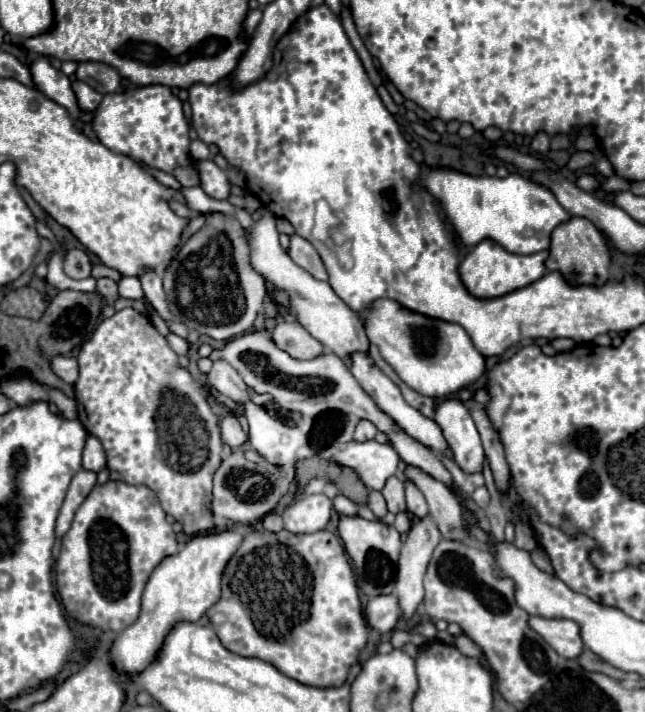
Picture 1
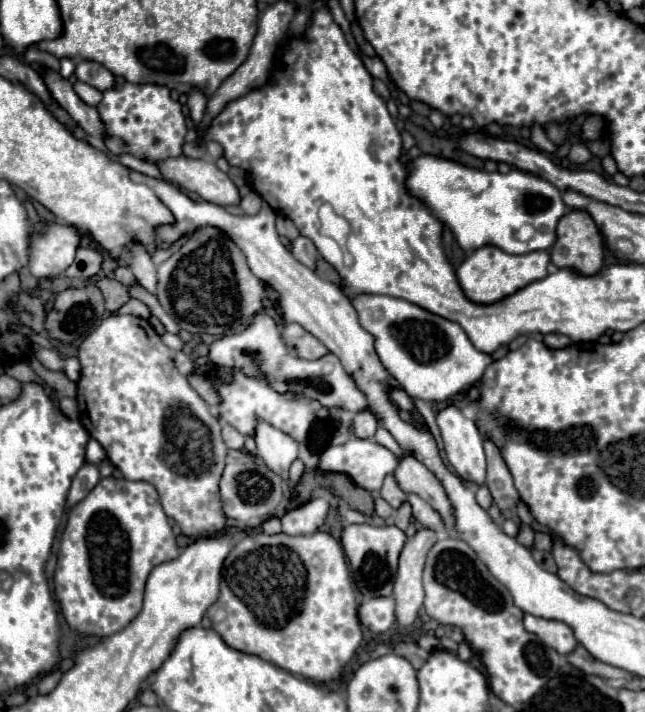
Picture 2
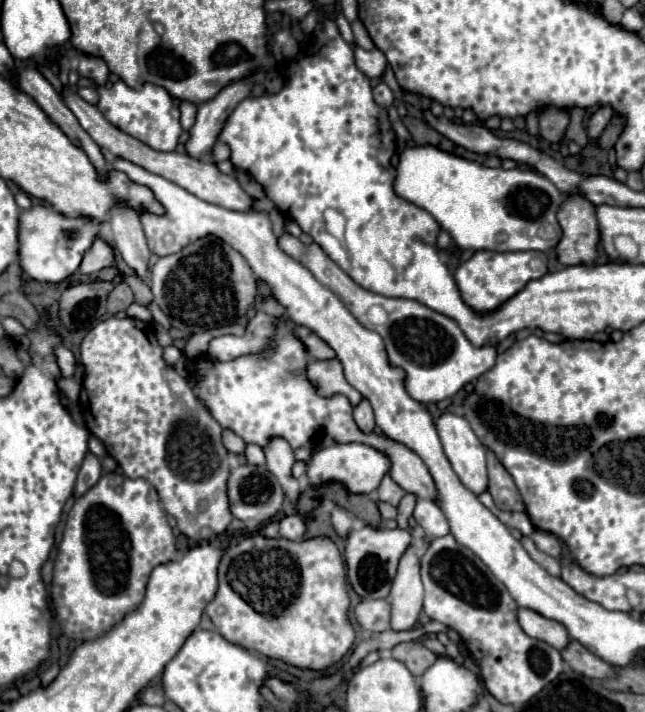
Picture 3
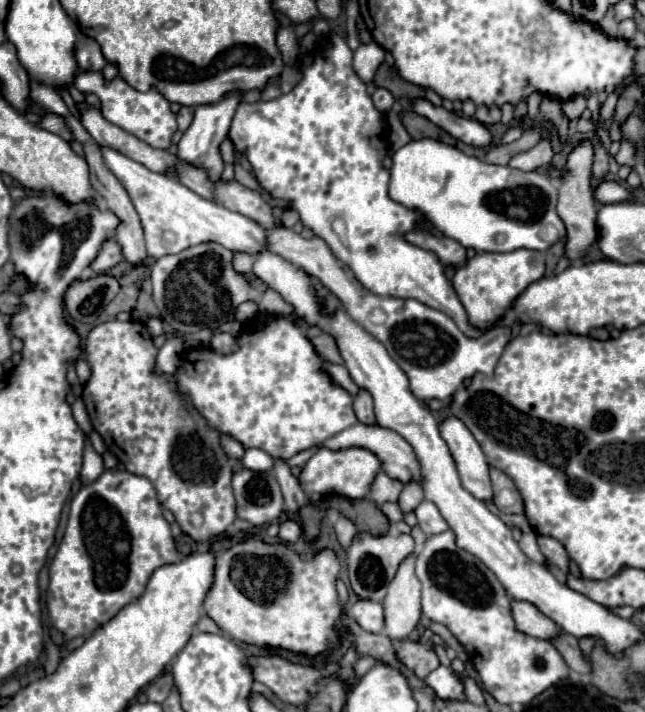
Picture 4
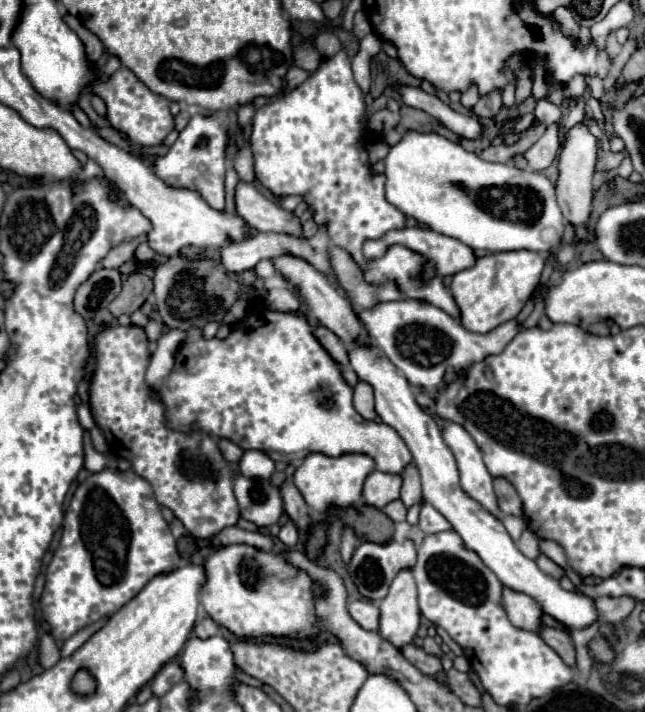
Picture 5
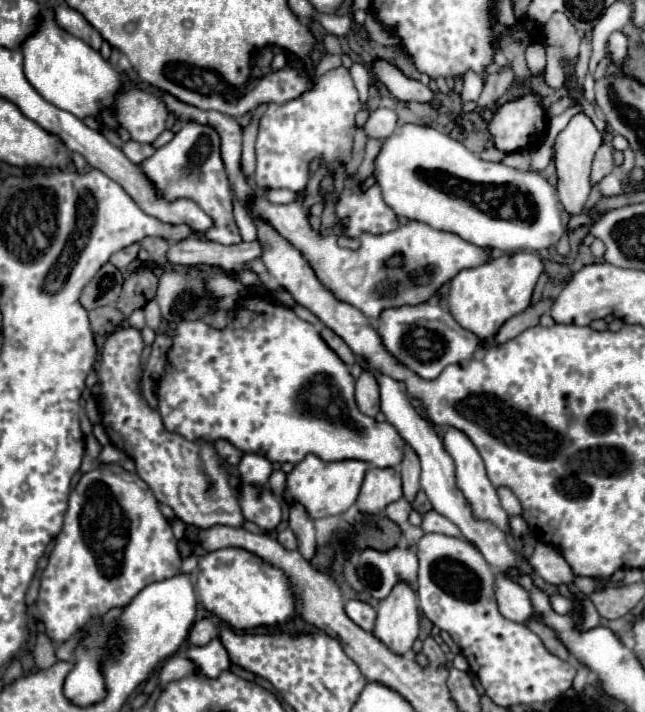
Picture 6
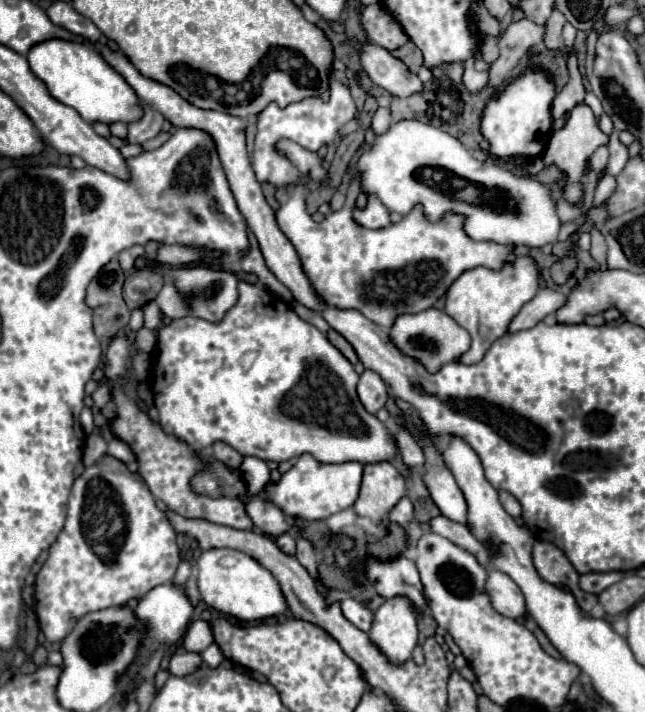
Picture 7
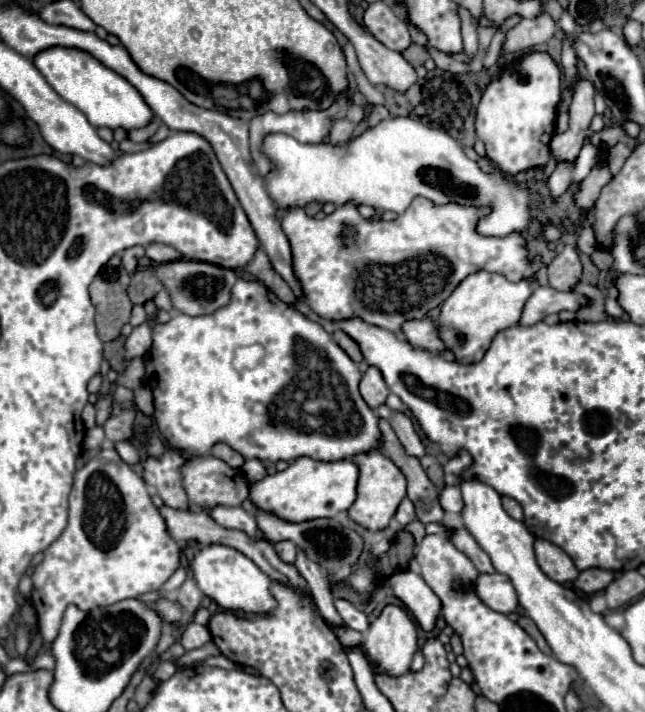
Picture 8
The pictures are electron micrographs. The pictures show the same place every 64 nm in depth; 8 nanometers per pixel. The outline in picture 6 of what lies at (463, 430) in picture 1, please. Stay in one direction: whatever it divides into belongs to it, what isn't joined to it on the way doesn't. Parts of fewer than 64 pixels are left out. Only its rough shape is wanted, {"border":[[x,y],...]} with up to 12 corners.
{"border":[[458,428],[444,448],[456,464],[456,484],[474,516],[508,532],[496,488],[482,456]]}

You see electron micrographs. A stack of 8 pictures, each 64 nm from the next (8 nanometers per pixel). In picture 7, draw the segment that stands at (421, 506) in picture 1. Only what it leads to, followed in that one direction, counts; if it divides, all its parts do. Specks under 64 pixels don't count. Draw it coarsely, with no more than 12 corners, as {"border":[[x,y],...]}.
{"border":[[436,516],[430,524],[432,532],[468,548],[488,566],[488,550],[462,524]]}

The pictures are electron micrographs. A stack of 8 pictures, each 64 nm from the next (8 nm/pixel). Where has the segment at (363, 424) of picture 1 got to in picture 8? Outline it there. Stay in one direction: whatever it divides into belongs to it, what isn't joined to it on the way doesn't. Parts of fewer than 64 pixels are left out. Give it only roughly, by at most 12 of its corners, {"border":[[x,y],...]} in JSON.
{"border":[[376,368],[360,380],[364,402],[376,410],[388,398],[388,386]]}

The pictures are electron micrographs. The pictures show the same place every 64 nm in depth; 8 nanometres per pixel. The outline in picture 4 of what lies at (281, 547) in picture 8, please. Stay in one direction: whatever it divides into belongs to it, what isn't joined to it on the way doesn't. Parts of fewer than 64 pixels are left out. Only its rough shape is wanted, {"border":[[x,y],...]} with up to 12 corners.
{"border":[[288,518],[280,524],[282,542],[296,542],[302,536],[302,524]]}

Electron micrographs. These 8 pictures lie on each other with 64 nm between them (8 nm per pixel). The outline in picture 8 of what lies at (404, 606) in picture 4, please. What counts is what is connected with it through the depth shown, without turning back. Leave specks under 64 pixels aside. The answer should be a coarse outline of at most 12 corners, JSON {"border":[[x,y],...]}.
{"border":[[388,604],[364,646],[380,672],[400,676],[418,650],[416,622]]}

